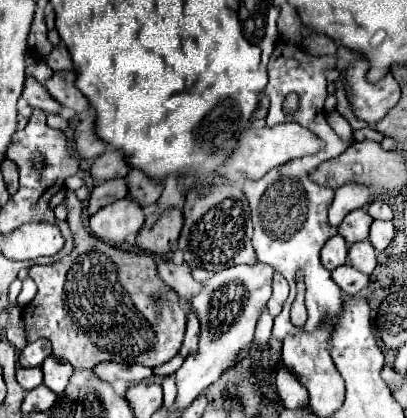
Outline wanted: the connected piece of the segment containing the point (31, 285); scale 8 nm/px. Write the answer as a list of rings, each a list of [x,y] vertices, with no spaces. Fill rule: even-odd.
[[[27,277],[22,282],[22,290],[17,298],[18,305],[21,307],[25,307],[33,300],[33,298],[36,296],[36,293],[37,286],[35,282],[30,277]]]

